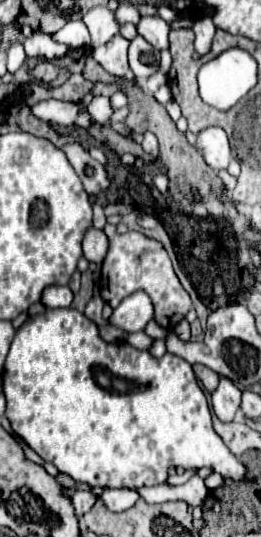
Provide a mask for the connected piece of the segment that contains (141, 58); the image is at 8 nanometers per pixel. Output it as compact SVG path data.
M138 35L130 43L128 59L130 59L130 69L136 75L136 79L146 79L152 73L156 73L158 63L160 63L160 51L150 47L150 43L146 43L146 39Z

